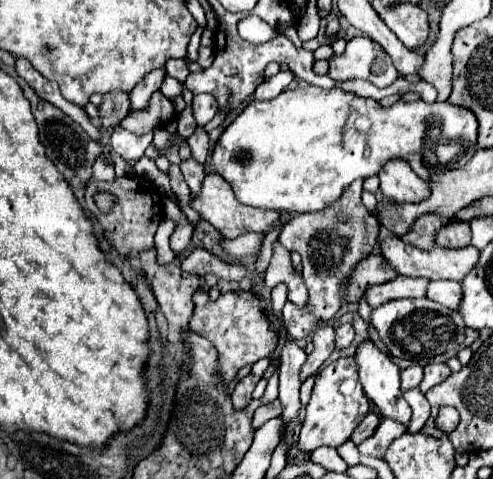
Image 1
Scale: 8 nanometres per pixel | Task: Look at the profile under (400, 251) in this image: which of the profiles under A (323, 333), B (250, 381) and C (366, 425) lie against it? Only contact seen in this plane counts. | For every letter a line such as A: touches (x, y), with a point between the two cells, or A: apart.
A: apart
B: apart
C: apart

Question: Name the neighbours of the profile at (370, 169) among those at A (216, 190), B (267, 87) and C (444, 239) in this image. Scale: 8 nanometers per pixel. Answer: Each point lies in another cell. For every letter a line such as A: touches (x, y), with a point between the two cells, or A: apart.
A: touches (238, 198)
B: touches (270, 98)
C: apart

